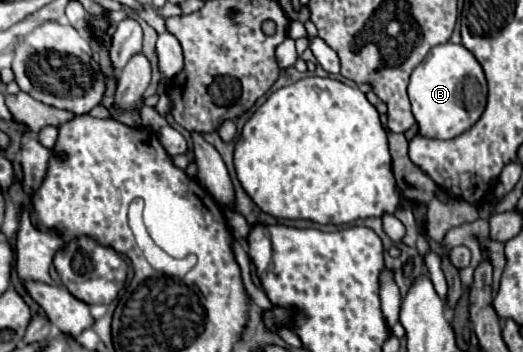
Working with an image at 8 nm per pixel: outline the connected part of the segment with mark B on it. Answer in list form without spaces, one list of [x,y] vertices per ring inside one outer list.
[[[445,43],[433,47],[415,67],[407,93],[413,117],[419,125],[419,135],[447,141],[465,133],[481,117],[487,101],[487,81],[481,65],[463,45]]]

